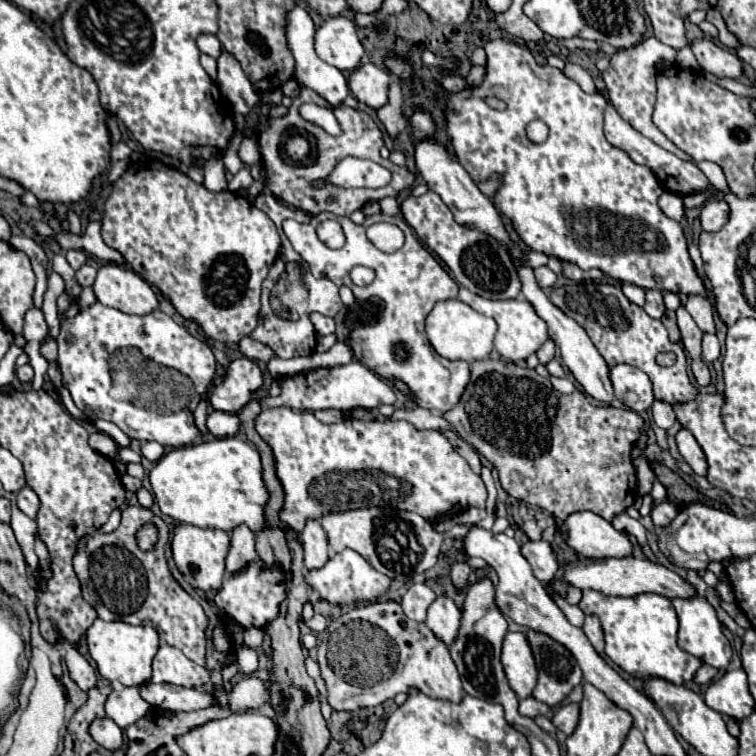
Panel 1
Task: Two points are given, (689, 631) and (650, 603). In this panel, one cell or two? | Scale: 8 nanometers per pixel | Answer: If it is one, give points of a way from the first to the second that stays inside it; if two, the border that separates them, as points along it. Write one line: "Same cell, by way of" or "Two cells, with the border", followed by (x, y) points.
Two cells, with the border (672, 601), (679, 622), (677, 633), (678, 646), (684, 652), (688, 652), (688, 654), (698, 658), (703, 665)

